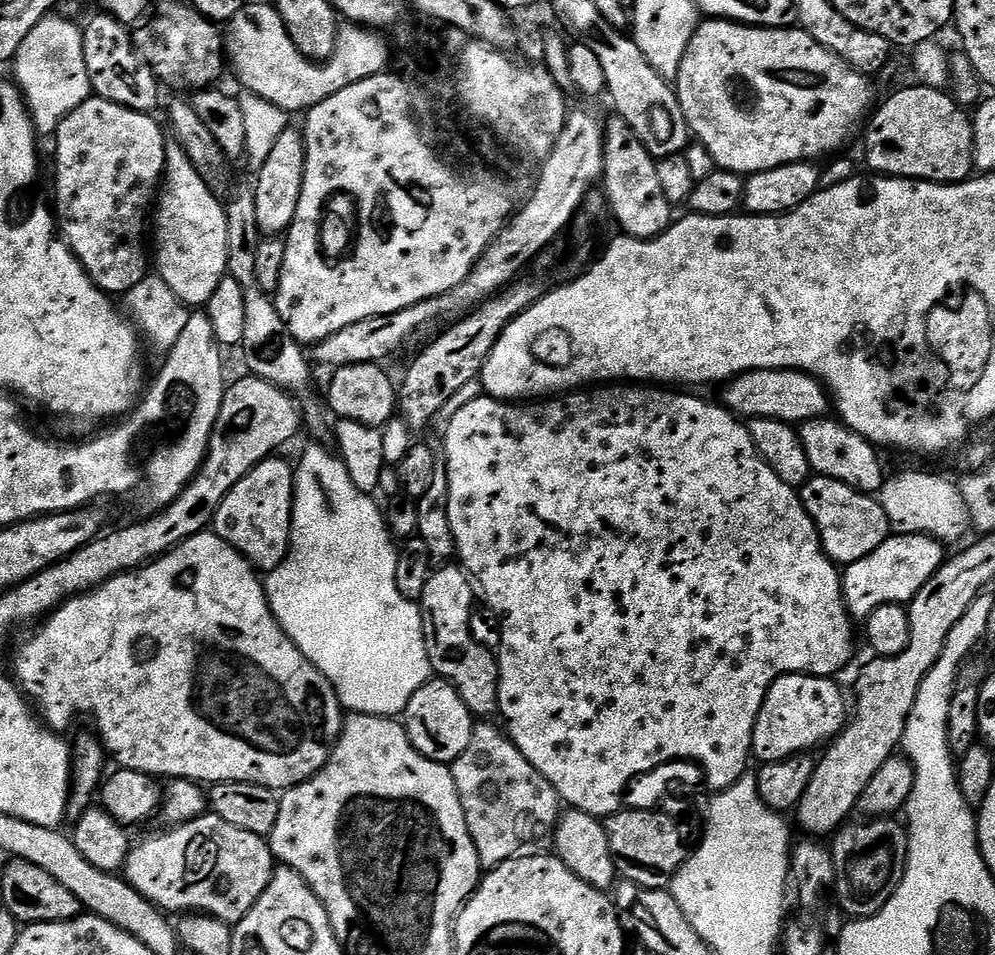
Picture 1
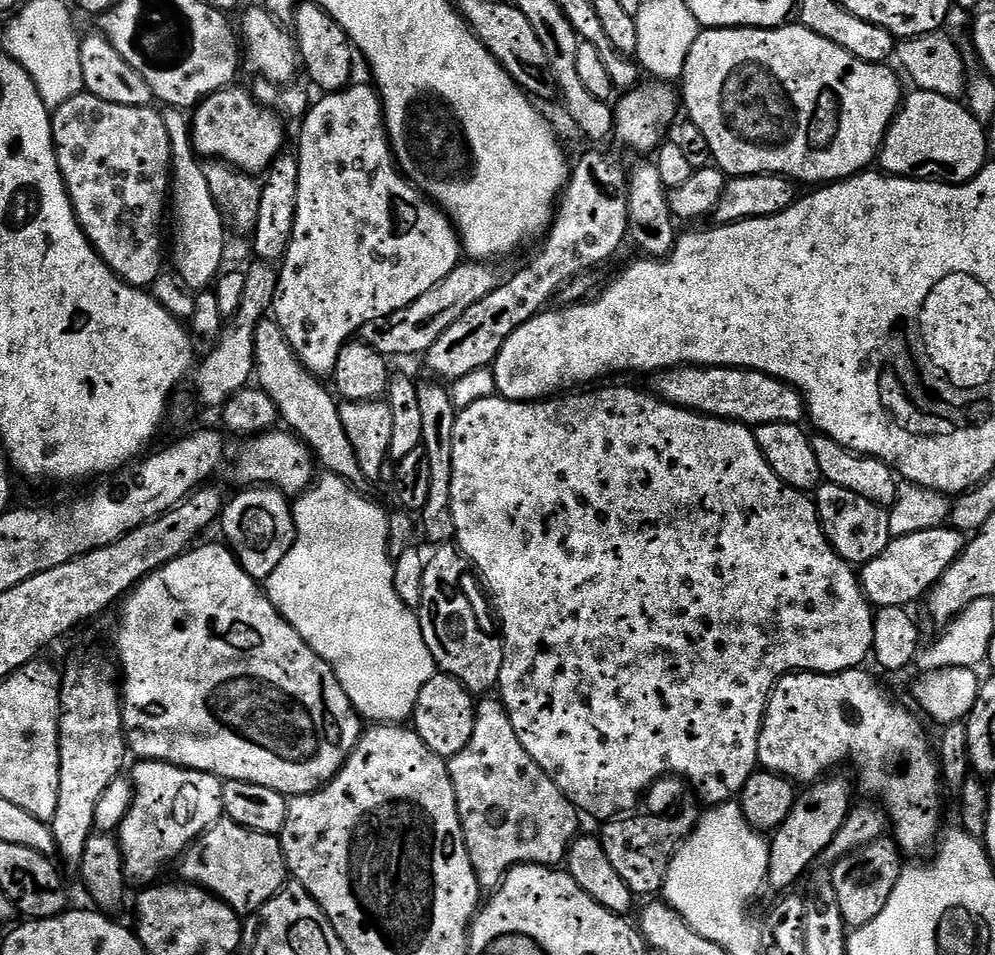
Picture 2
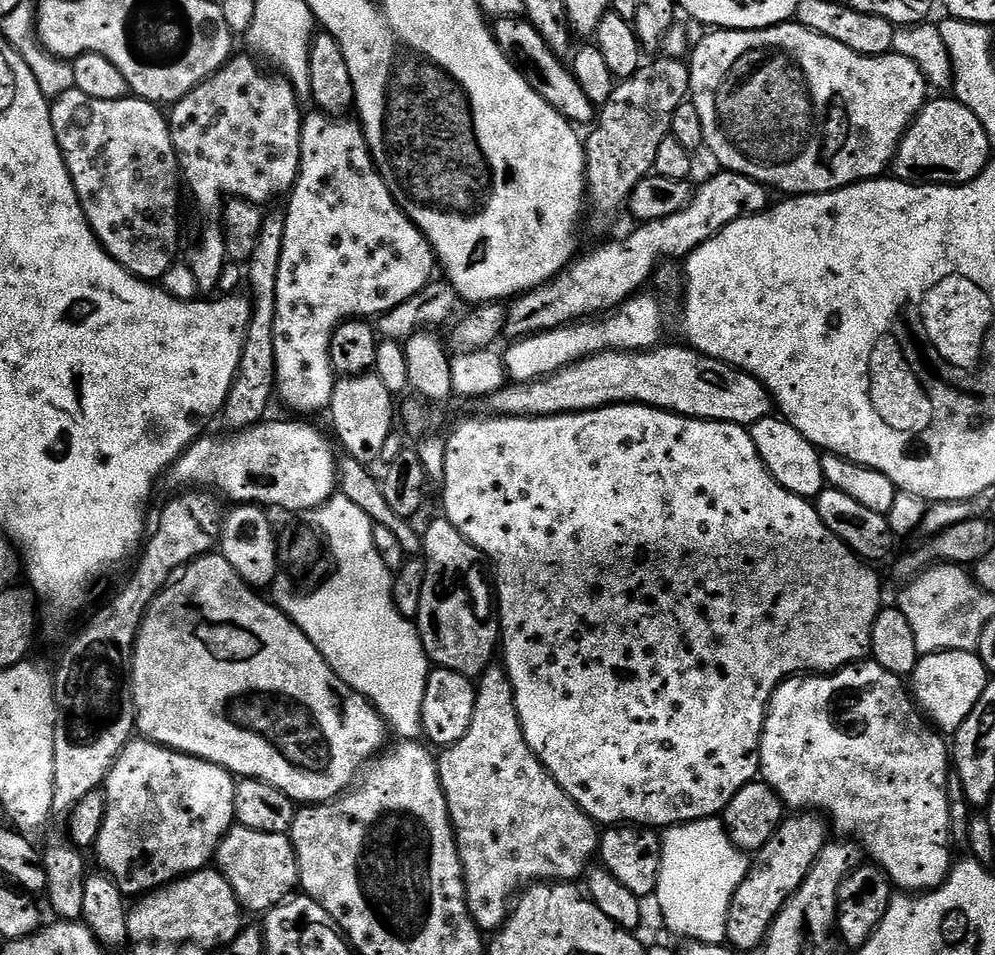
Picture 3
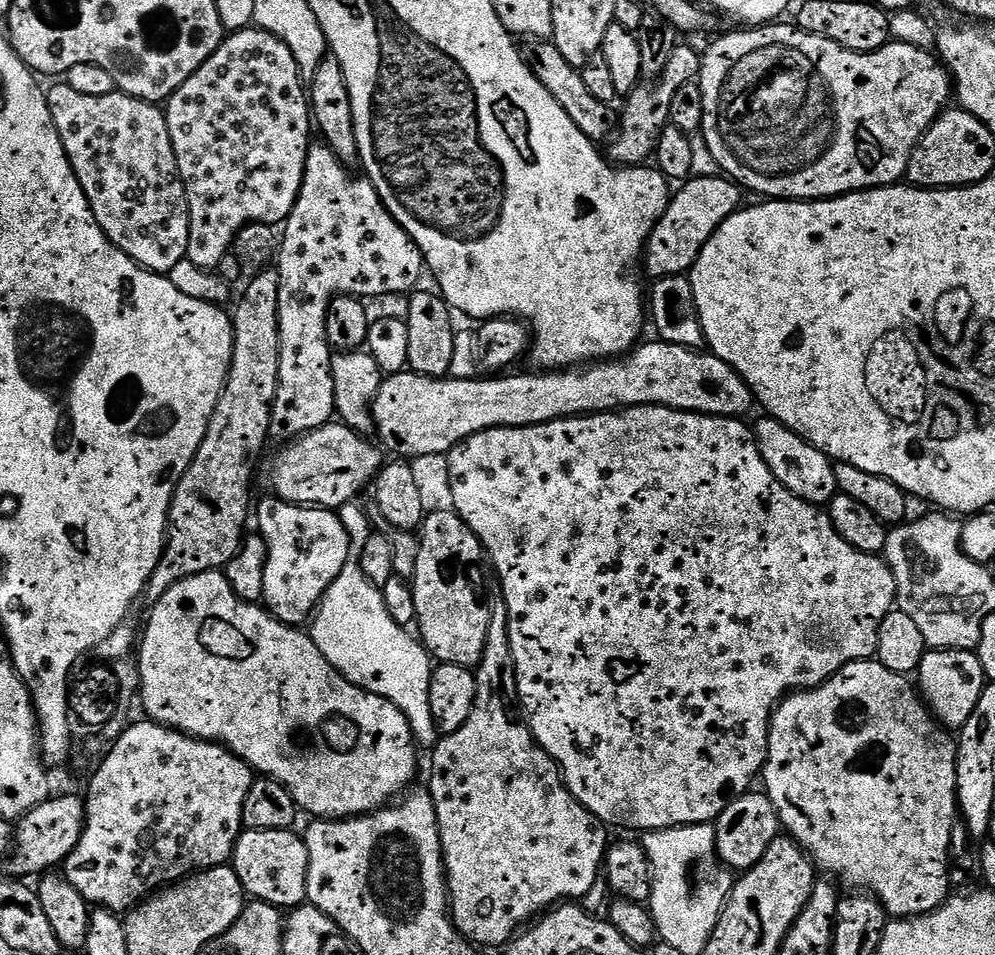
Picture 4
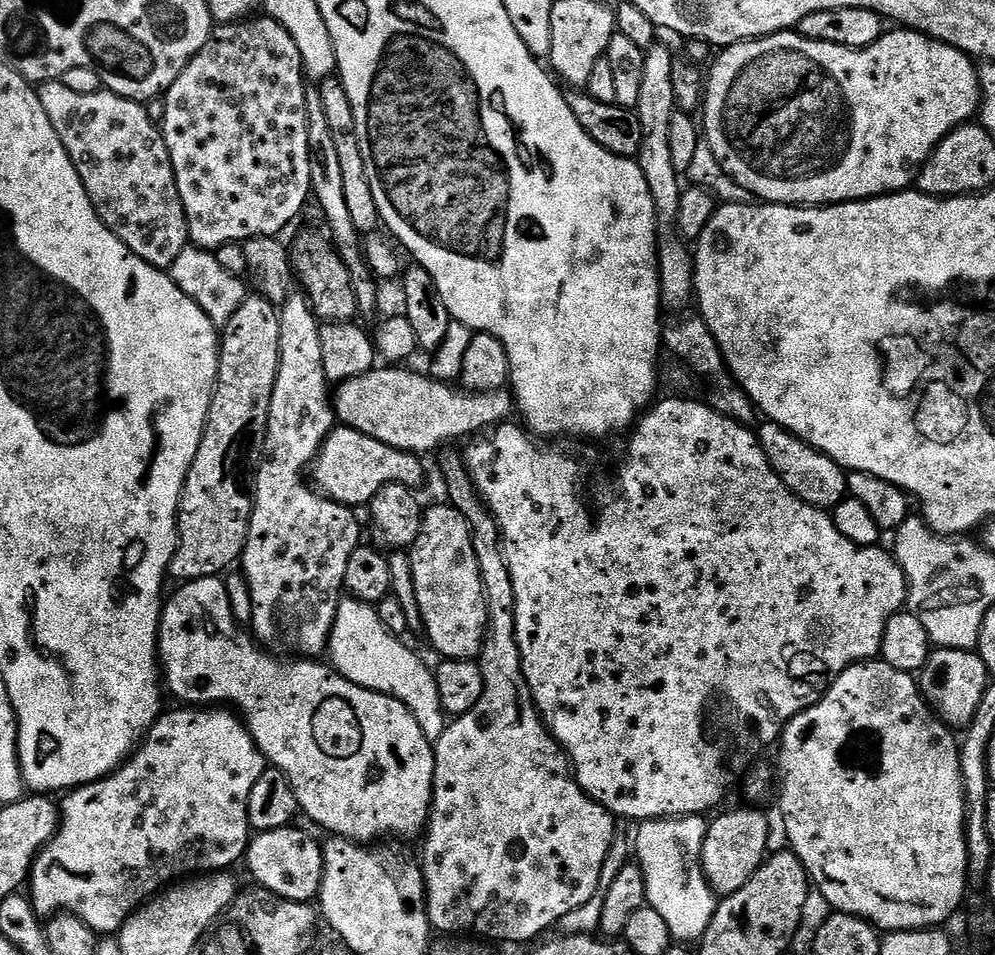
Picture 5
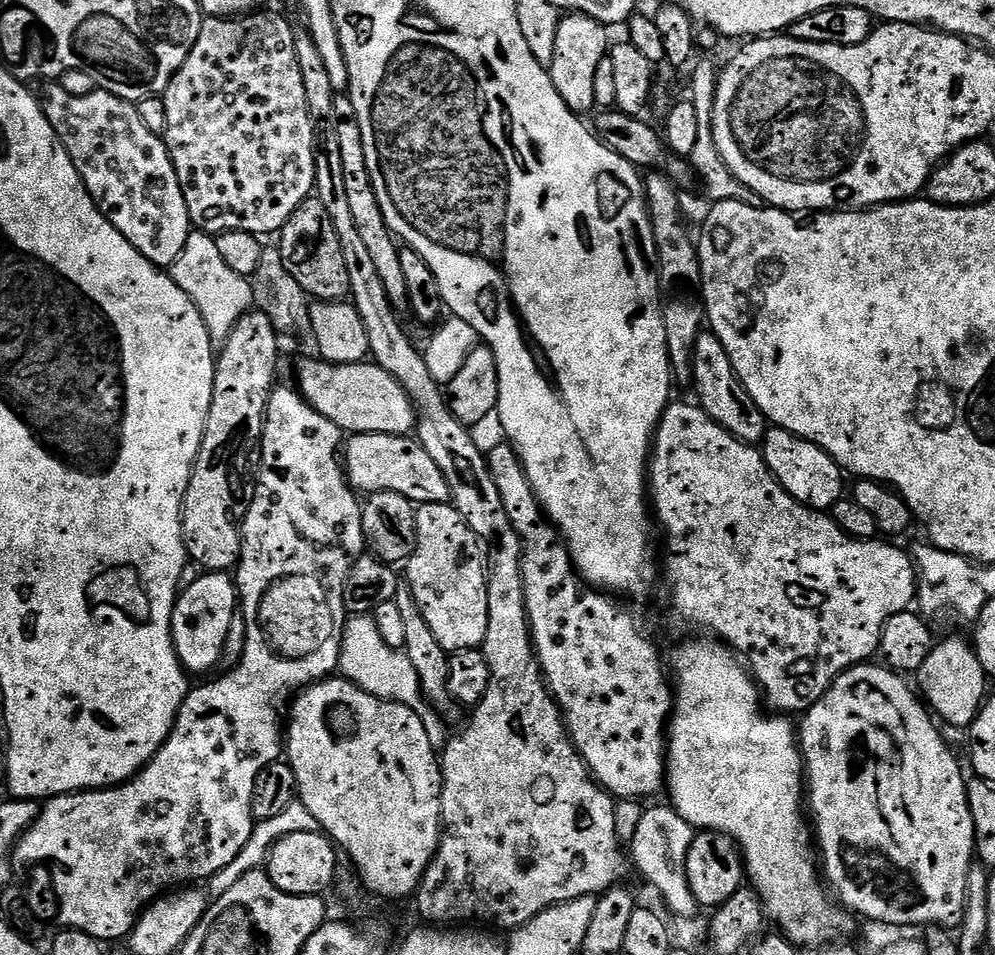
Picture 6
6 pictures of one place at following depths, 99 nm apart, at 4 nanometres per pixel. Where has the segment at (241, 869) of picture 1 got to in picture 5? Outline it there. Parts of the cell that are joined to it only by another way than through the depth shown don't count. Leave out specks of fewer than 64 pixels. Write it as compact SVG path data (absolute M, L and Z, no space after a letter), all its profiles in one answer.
M297 826L255 833L249 839L246 853L248 872L259 887L299 904L315 901L320 894L324 849L321 841Z

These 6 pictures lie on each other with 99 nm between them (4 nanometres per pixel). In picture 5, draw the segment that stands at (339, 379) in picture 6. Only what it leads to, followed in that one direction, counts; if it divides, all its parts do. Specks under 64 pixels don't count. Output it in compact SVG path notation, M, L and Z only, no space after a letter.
M377 366L371 372L344 381L334 392L337 421L378 442L386 442L386 446L394 446L403 452L425 454L431 448L439 449L463 436L483 433L480 432L483 428L491 429L507 421L511 417L508 415L514 412L511 391L455 392L451 383L435 380L424 372L407 372L404 368Z

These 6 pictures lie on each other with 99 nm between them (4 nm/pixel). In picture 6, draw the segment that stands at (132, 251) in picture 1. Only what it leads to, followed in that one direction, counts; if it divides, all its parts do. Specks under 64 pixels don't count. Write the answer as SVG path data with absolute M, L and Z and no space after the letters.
M40 82L35 85L34 95L42 114L46 114L50 126L54 126L66 154L70 154L78 174L84 179L86 190L98 210L149 262L161 270L171 269L178 254L182 254L182 246L186 246L193 226L163 135L159 131L152 132L133 101L123 100L103 90L71 96L62 90L59 82Z

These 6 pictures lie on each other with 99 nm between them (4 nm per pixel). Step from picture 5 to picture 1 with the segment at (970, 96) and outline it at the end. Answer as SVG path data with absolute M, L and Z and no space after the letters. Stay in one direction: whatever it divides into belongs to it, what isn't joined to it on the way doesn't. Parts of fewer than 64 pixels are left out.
M719 18L705 19L700 27L697 28L694 38L690 38L688 49L682 58L680 73L676 75L674 81L676 96L680 99L680 105L684 111L684 117L691 135L699 143L705 144L710 150L710 154L714 154L714 162L717 169L734 172L744 178L753 176L755 172L765 172L766 170L780 168L783 164L797 164L803 160L816 162L821 159L819 156L828 156L831 152L838 151L855 134L856 127L860 123L860 127L865 123L866 117L873 107L872 88L868 84L871 84L869 77L861 76L845 60L838 58L818 42L814 42L814 38L810 38L810 34L806 34L804 29L799 26L762 28Z

